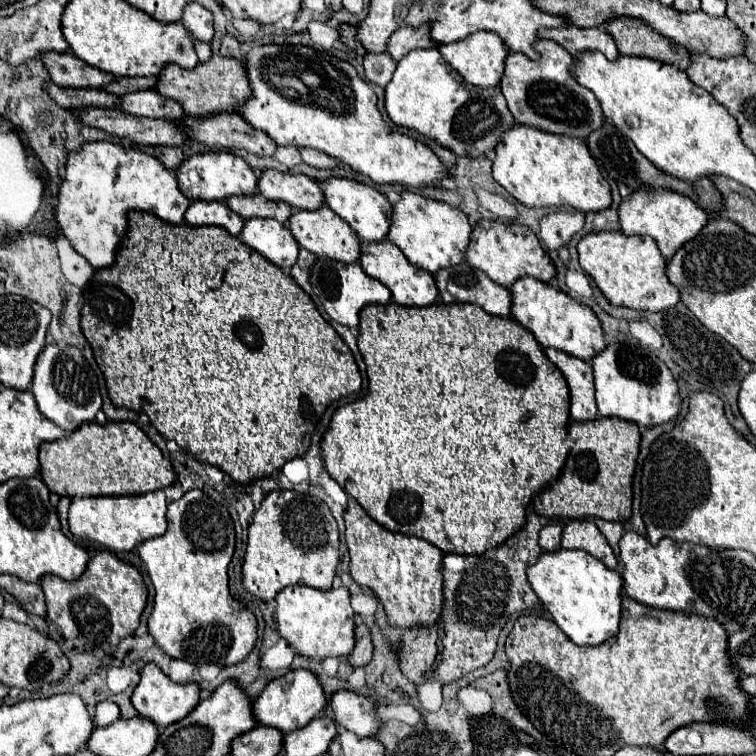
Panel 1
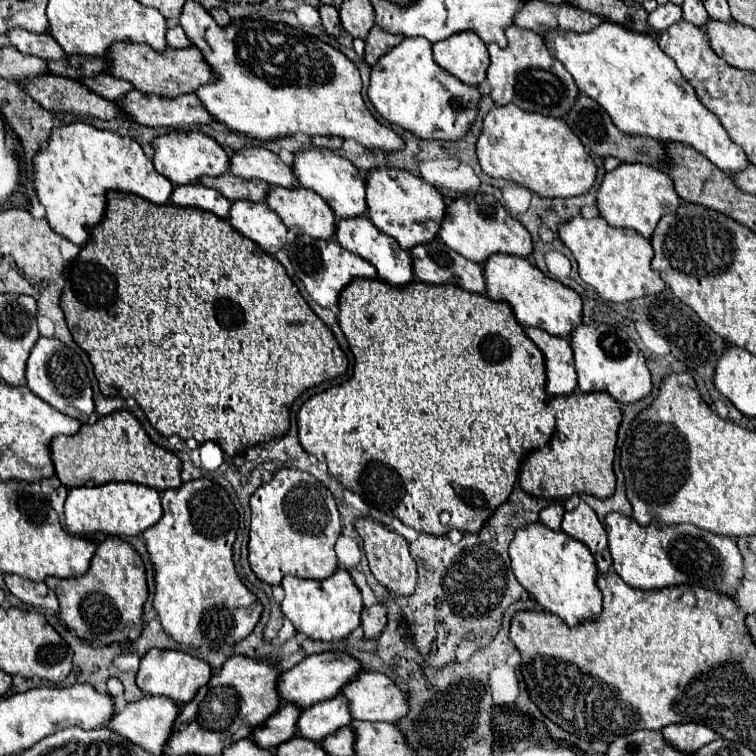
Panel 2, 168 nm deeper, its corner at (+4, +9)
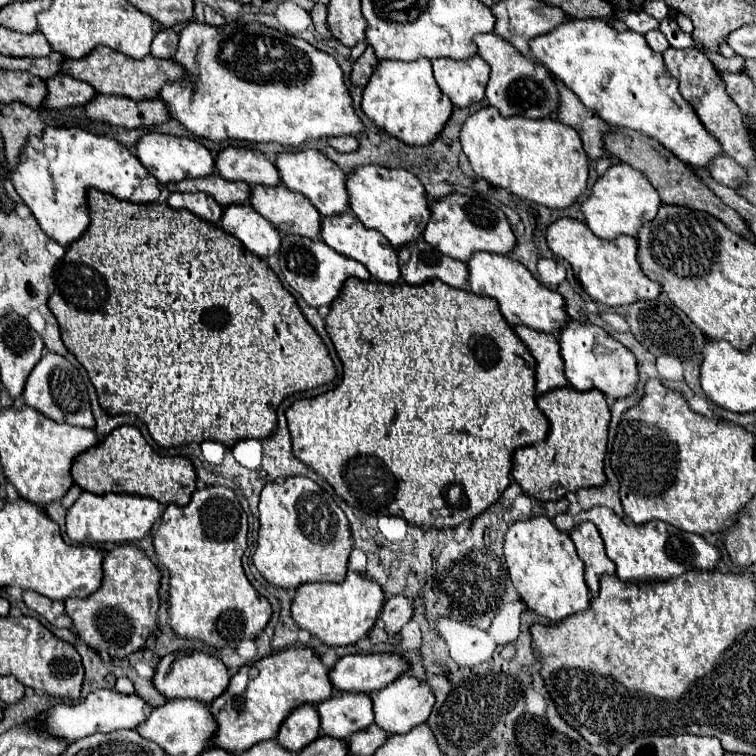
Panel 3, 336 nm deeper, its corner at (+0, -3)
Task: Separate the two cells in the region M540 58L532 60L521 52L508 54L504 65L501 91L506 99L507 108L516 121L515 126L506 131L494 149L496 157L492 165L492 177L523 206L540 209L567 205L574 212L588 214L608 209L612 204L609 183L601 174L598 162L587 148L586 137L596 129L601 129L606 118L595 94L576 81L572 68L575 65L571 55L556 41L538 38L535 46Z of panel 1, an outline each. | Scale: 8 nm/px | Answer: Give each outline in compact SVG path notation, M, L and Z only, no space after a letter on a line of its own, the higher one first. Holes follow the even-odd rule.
M538 38L535 50L540 54L540 58L536 60L524 56L524 53L512 52L505 61L500 88L516 124L586 140L588 134L601 129L606 118L595 94L576 81L572 72L575 65L574 55L556 41L543 38Z
M515 124L504 133L494 150L497 155L492 177L523 206L556 210L567 205L574 212L588 214L608 209L612 204L610 185L587 148L586 140Z

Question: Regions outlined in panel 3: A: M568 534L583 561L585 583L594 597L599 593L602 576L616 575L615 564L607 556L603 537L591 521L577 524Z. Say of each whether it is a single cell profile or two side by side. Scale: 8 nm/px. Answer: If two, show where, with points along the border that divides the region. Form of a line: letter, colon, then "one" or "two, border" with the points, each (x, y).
A: one

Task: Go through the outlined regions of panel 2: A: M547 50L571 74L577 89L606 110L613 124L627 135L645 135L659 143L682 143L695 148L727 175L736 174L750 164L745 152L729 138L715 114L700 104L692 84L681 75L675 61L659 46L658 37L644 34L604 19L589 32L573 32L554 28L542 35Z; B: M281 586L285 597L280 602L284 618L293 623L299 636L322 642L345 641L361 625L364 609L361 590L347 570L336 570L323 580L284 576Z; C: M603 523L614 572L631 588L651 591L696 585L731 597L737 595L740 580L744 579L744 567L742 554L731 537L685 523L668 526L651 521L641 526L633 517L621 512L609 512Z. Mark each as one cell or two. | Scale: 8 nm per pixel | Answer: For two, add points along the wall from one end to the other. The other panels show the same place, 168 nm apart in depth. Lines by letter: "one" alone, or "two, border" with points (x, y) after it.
A: one
B: one
C: one

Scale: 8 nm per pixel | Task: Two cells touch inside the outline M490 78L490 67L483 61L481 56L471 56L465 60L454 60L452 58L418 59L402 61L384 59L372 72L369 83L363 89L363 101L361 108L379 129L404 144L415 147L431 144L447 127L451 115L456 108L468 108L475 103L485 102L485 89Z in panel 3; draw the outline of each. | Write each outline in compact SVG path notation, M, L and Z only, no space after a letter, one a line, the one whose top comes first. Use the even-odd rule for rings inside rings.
M471 56L465 60L435 58L432 68L440 91L451 99L454 107L468 108L485 102L490 67L481 56Z
M429 59L380 60L369 83L364 86L362 97L363 112L379 129L415 147L431 144L440 137L454 111L451 99L437 85Z

